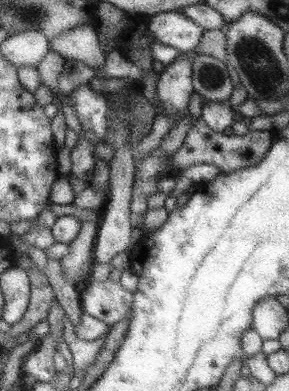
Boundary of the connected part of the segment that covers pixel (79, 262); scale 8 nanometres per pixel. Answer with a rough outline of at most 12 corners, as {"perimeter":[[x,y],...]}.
{"perimeter":[[84,221],[60,259],[63,274],[78,281],[92,259],[98,223]]}

